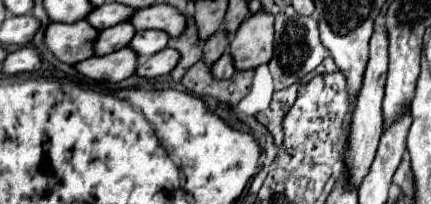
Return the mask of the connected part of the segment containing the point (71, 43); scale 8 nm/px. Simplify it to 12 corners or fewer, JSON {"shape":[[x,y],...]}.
{"shape":[[89,21],[51,23],[45,43],[69,65],[93,57]]}

